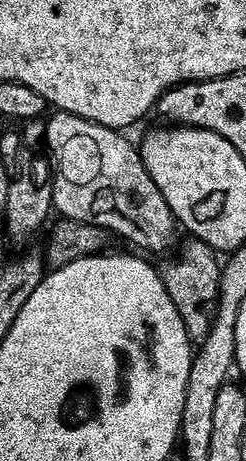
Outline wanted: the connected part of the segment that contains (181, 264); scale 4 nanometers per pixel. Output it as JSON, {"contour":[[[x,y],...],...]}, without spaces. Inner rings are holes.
{"contour":[[[194,237],[186,240],[183,248],[178,248],[179,256],[161,267],[163,284],[169,293],[169,301],[177,305],[177,313],[181,313],[181,321],[187,330],[188,340],[201,341],[209,333],[211,323],[215,319],[215,306],[219,303],[220,260],[214,247],[202,243]]]}

